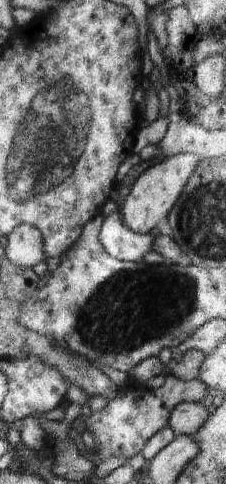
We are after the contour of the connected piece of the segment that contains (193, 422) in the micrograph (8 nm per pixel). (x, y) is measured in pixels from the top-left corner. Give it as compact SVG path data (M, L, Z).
M182 402L170 414L170 427L176 435L193 436L209 418L210 408L201 403Z

